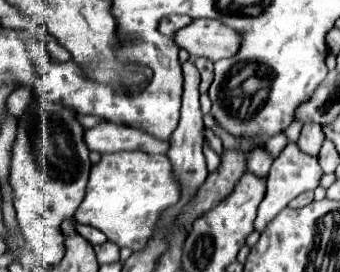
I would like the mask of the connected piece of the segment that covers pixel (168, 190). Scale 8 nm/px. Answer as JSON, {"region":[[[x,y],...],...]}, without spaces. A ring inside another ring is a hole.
{"region":[[[121,151],[101,155],[99,163],[91,167],[87,193],[75,213],[75,221],[93,225],[119,247],[133,251],[145,249],[159,215],[177,203],[179,189],[171,175],[167,155],[149,155],[143,151]]]}

